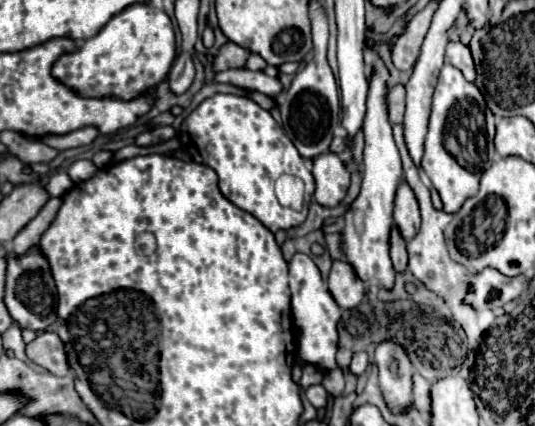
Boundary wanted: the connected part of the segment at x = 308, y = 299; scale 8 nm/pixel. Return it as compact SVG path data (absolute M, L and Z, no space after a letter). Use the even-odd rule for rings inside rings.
M295 253L289 263L289 289L291 289L291 311L297 327L301 329L299 337L299 355L305 363L317 365L321 371L329 371L335 367L337 353L337 321L341 317L341 309L325 287L317 265L303 253Z

